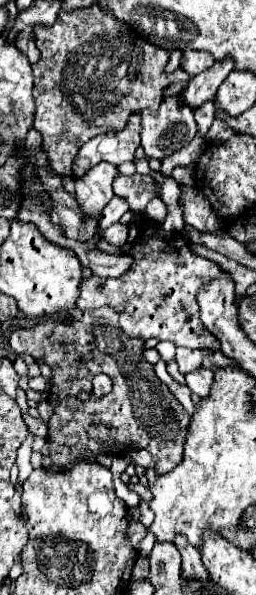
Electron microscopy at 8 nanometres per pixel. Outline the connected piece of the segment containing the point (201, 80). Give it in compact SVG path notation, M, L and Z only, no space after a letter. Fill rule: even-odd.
M223 59L223 61L215 61L213 67L193 75L189 79L189 85L179 93L181 99L185 99L185 103L189 107L199 107L201 103L205 103L207 99L213 99L215 91L219 89L219 85L225 81L225 77L231 73L233 69L233 59Z

